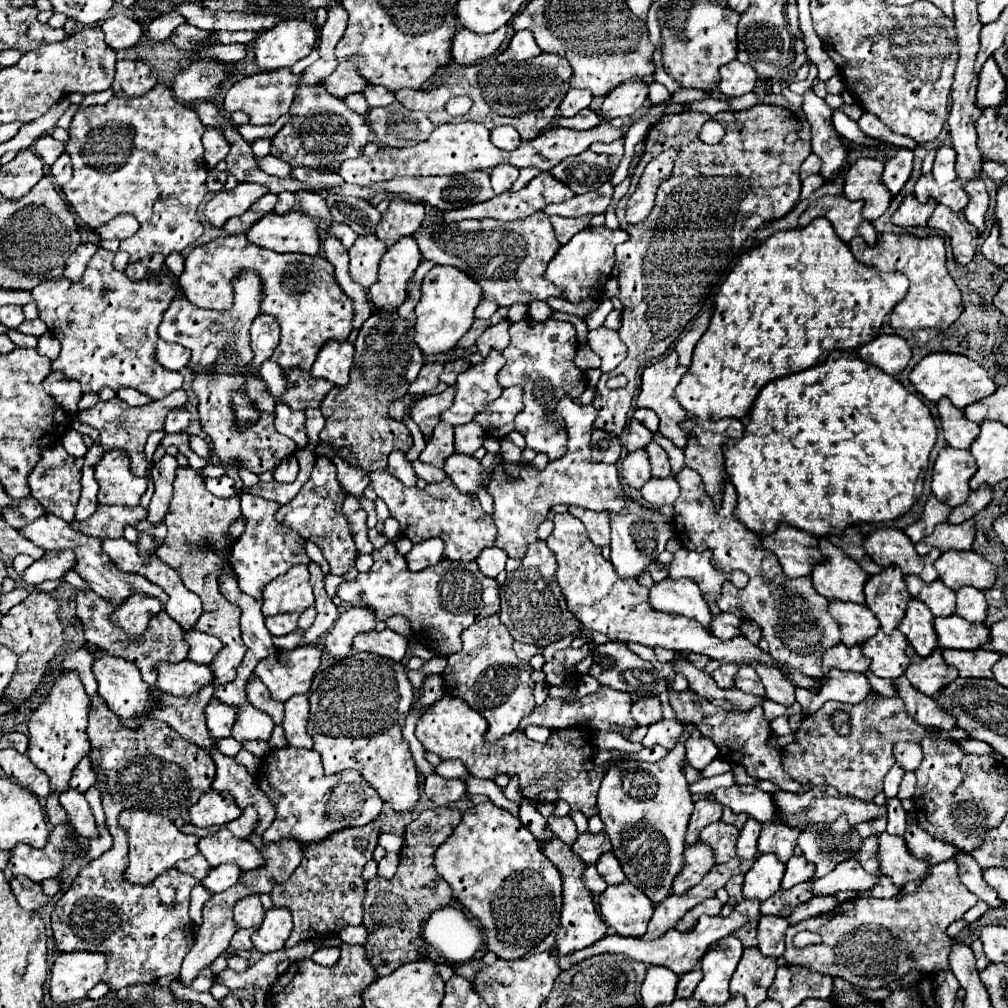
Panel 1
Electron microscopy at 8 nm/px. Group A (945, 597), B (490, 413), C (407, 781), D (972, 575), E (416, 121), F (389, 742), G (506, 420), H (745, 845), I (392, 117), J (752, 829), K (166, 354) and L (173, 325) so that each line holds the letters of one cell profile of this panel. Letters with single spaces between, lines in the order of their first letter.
A
B G
C F
D
E I
H J
K
L

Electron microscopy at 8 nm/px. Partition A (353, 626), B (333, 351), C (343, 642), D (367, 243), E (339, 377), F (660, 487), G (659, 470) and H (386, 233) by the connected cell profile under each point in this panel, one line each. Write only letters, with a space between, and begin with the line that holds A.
A C
B E
D
F
G
H

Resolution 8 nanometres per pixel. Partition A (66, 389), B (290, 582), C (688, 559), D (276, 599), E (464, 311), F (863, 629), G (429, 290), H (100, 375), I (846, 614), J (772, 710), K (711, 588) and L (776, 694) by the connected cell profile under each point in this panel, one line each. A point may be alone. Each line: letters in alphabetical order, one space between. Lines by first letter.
A
B D
C K
E G
F I
H
J
L

